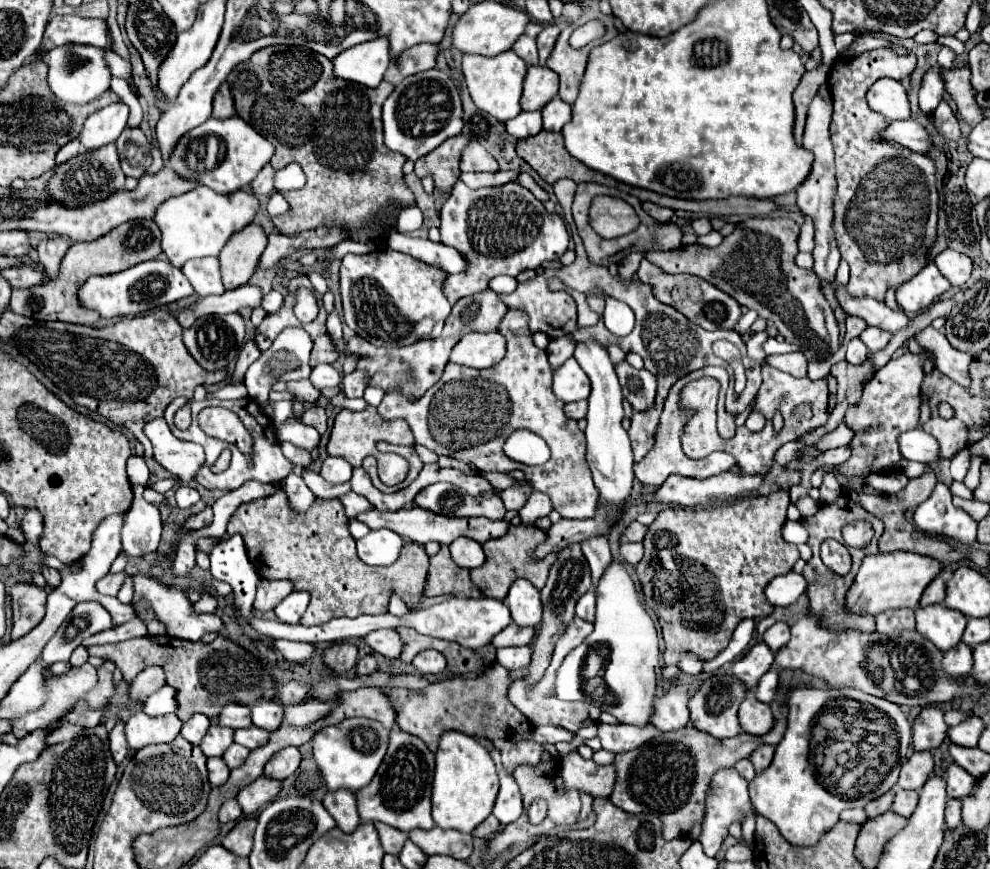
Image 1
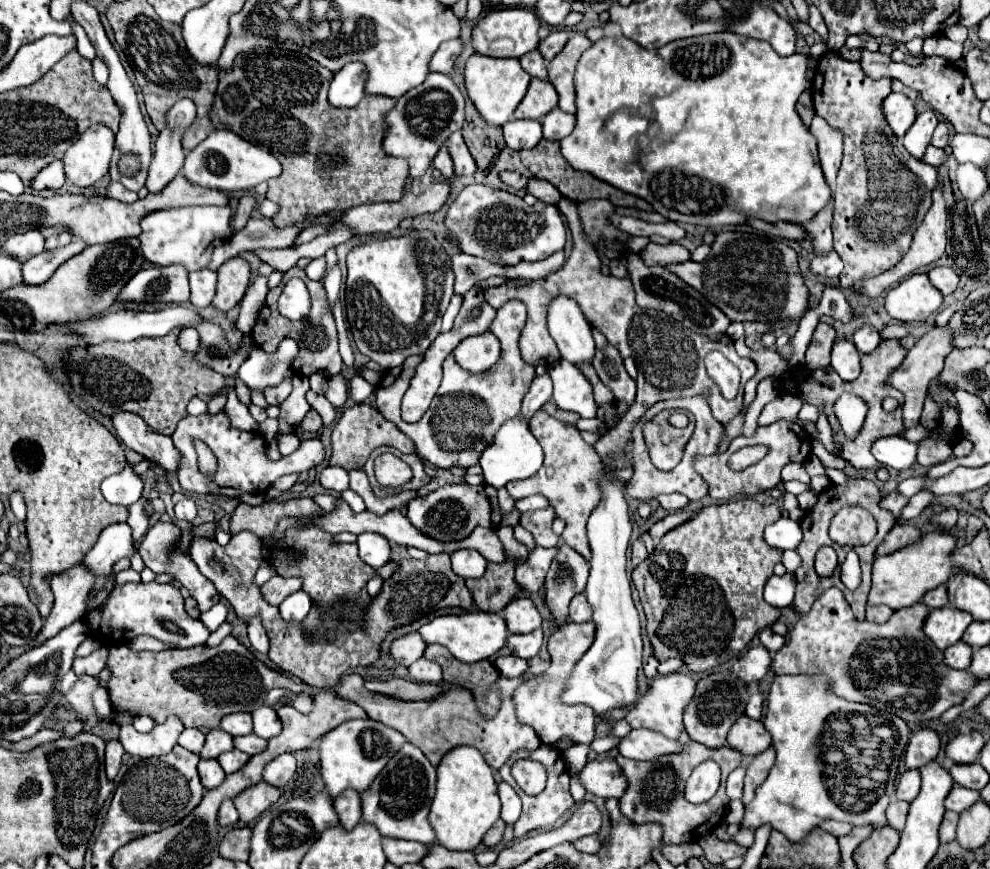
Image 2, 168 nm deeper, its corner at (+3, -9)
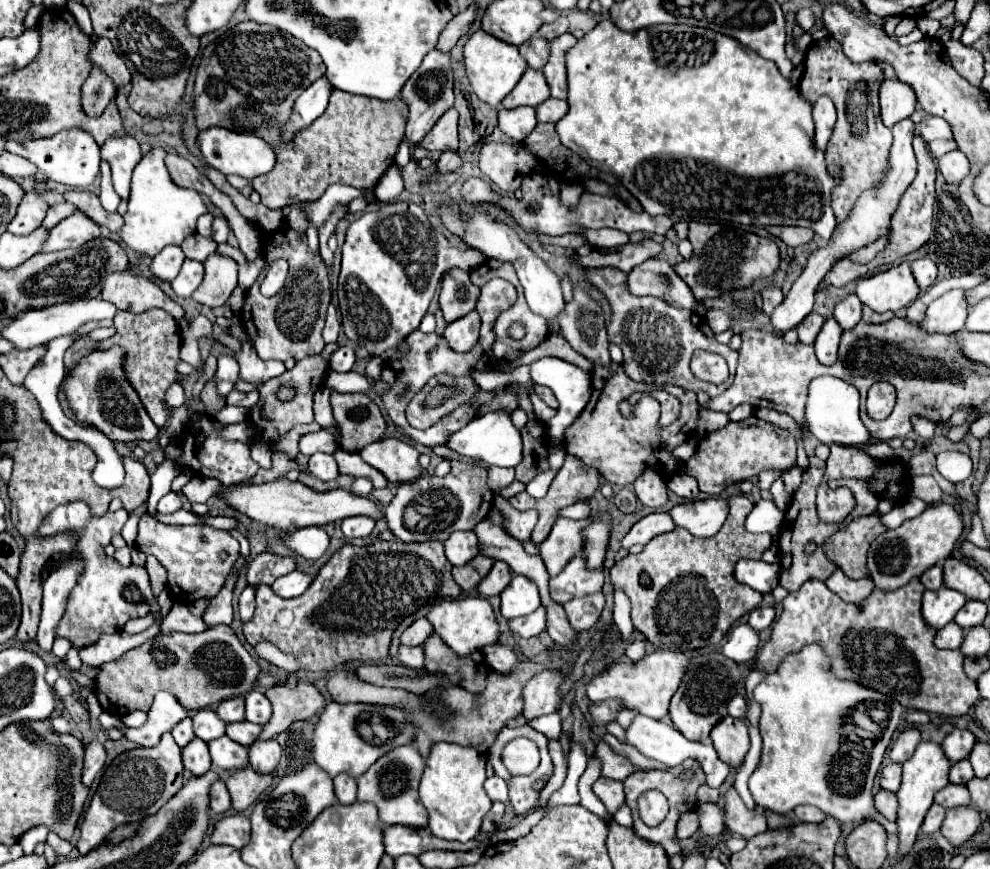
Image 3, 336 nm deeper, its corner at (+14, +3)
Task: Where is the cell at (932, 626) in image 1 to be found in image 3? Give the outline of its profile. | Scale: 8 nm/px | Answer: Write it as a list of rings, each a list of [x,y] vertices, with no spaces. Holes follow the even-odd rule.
[[[942,586],[940,590],[932,592],[932,590],[926,590],[924,592],[924,598],[922,598],[922,616],[924,616],[924,622],[934,628],[934,630],[940,630],[944,628],[948,622],[954,620],[956,612],[966,604],[966,598],[956,592],[956,590],[950,590],[946,586]]]

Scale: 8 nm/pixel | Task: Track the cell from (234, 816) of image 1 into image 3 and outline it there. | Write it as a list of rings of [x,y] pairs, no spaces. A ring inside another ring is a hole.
[[[222,780],[214,782],[210,788],[210,808],[216,814],[224,814],[230,810],[230,794],[228,794]]]

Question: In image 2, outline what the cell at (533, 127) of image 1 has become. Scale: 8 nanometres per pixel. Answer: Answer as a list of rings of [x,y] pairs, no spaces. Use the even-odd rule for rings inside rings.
[[[509,120],[503,126],[505,142],[513,150],[525,150],[539,144],[541,136],[541,122],[539,120]]]

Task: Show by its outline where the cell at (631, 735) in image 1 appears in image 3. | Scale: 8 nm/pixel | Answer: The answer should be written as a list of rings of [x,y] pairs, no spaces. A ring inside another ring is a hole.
[[[638,714],[630,728],[626,730],[626,744],[634,746],[640,754],[652,758],[652,760],[658,760],[662,762],[664,766],[676,766],[676,764],[682,764],[686,758],[696,758],[700,760],[704,772],[706,772],[706,778],[708,778],[708,786],[710,788],[720,788],[726,780],[726,776],[730,774],[730,764],[724,764],[718,756],[716,756],[716,748],[714,746],[706,746],[702,742],[692,742],[692,740],[686,740],[686,736],[682,732],[678,732],[676,728],[660,722],[660,720],[654,720],[654,718],[648,718],[648,716],[642,716]]]

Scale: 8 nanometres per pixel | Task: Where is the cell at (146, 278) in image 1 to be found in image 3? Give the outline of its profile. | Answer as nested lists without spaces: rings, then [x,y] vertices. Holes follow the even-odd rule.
[[[168,246],[168,248],[164,248],[162,252],[158,252],[152,258],[148,270],[156,278],[160,278],[164,282],[172,282],[178,276],[184,258],[186,256],[184,256],[184,252],[182,252],[180,246]]]

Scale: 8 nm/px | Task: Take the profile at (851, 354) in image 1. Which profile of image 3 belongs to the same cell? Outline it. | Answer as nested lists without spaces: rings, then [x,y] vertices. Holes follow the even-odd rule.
[[[834,318],[826,320],[816,342],[814,342],[814,348],[816,348],[816,356],[822,364],[830,366],[838,360],[838,346],[840,346],[840,336],[842,336],[842,328],[840,324],[836,324]]]

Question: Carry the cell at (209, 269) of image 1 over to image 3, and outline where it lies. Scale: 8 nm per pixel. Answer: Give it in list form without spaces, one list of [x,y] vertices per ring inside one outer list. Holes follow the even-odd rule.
[[[184,260],[180,274],[178,274],[176,280],[172,282],[172,290],[174,290],[176,296],[180,296],[180,298],[190,298],[192,292],[200,286],[202,276],[204,276],[204,266],[202,266],[202,262]]]

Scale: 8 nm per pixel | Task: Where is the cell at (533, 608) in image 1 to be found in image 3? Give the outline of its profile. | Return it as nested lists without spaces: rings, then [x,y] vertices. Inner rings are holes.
[[[514,576],[512,582],[500,594],[500,598],[500,612],[506,620],[526,616],[540,606],[536,584],[524,576]]]

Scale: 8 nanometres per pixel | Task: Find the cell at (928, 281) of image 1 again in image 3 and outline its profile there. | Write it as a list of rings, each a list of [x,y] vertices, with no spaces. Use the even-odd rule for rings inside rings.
[[[902,262],[900,266],[860,280],[856,294],[862,304],[870,306],[874,312],[898,312],[918,298],[920,286],[912,276],[910,262]]]

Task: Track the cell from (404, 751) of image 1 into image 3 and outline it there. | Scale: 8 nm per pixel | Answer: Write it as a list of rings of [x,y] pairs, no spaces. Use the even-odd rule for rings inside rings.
[[[410,744],[394,748],[368,772],[364,772],[358,778],[358,802],[372,802],[378,808],[380,822],[386,826],[392,824],[404,824],[410,828],[424,828],[428,824],[428,812],[426,808],[418,802],[418,784],[424,772],[424,758],[418,754],[418,750]]]

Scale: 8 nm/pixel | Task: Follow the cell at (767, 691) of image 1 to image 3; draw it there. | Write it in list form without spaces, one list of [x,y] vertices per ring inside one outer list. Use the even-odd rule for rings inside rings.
[[[736,694],[730,704],[728,704],[728,714],[734,716],[734,718],[744,718],[746,716],[746,698]]]

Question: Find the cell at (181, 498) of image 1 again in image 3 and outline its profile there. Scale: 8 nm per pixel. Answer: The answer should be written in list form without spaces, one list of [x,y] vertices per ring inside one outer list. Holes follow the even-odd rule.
[[[168,492],[168,494],[162,496],[160,502],[158,502],[158,512],[160,512],[160,514],[172,514],[172,512],[176,512],[178,508],[182,508],[182,500],[180,500],[180,496],[178,496],[176,492]]]

